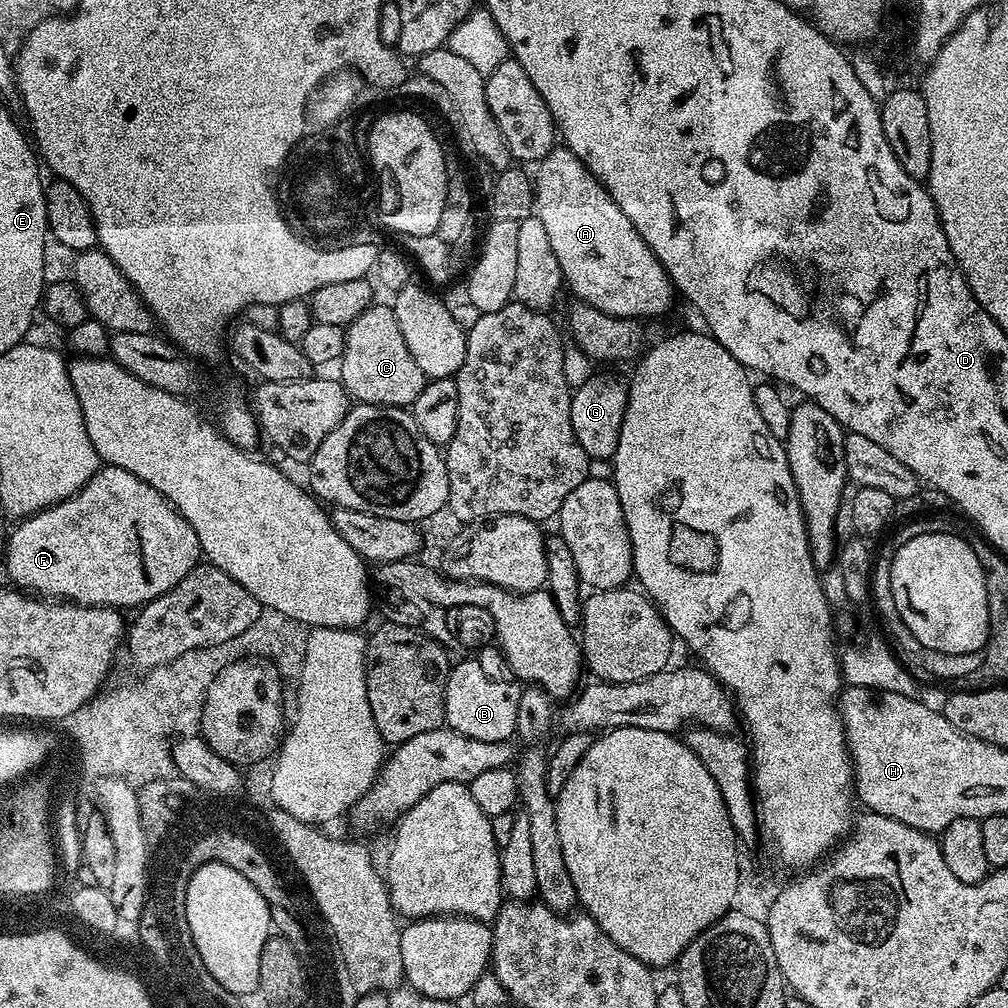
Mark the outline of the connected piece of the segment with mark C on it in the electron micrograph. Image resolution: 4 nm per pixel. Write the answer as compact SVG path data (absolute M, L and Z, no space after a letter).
M388 302L373 303L348 325L339 368L338 379L353 401L377 404L383 408L407 409L414 398L422 394L426 383L425 374L418 370L418 362L414 362L414 354L410 354L406 338L402 338L402 329L398 326L398 318Z

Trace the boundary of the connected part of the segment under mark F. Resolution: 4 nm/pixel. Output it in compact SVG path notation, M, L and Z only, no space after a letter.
M111 466L101 467L69 500L25 516L17 524L20 525L8 533L8 549L4 552L4 568L12 579L9 581L37 597L86 604L89 608L139 609L178 586L202 560L198 534L170 501L154 486L146 486L146 482L130 474L130 470Z

